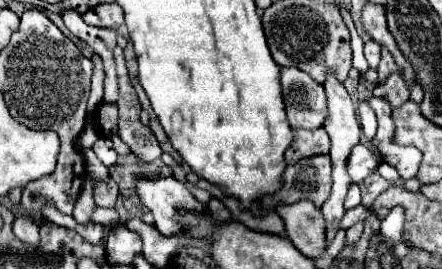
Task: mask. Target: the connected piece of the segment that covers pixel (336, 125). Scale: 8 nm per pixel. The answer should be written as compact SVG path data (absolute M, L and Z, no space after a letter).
M328 74L326 82L324 82L324 90L326 90L326 96L328 96L328 122L326 122L326 132L332 140L332 146L330 146L330 158L332 158L332 194L330 198L324 202L322 206L322 212L324 212L324 218L326 218L326 224L328 224L328 242L332 242L334 234L336 234L336 226L340 222L340 218L344 216L344 198L348 194L348 188L352 186L352 178L348 176L346 172L346 164L348 164L348 158L350 158L350 152L352 148L360 142L360 136L362 136L362 126L358 122L358 116L356 116L356 104L350 100L350 94L346 92L346 88L336 80L334 74Z

